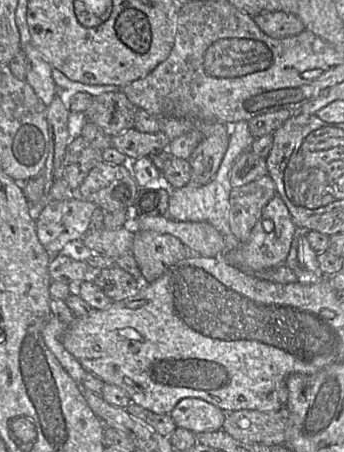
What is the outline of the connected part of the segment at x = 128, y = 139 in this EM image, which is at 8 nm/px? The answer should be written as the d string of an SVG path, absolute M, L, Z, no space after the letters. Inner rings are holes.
M131 128L112 136L112 146L133 159L148 157L152 152L168 149L170 140L162 132L143 133Z

